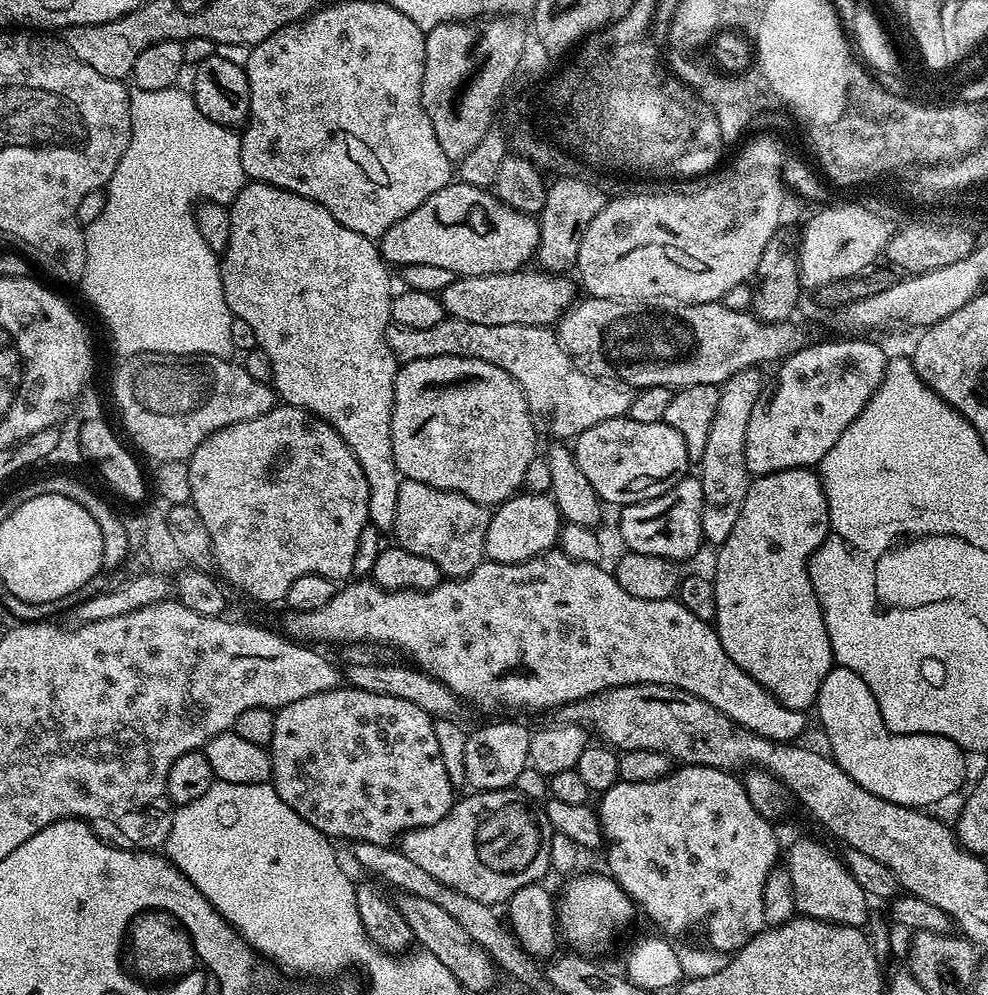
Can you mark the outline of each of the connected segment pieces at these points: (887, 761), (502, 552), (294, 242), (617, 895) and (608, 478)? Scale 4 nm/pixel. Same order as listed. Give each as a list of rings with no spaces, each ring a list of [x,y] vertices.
[[[833,666],[816,695],[815,712],[824,727],[824,736],[828,739],[827,751],[837,766],[846,770],[846,774],[850,774],[850,778],[854,778],[858,786],[870,790],[870,794],[878,794],[878,798],[886,798],[886,802],[924,810],[929,807],[927,804],[942,803],[964,784],[964,749],[945,736],[925,732],[915,732],[907,736],[891,732],[886,722],[882,722],[882,714],[878,710],[874,694],[870,694],[870,686],[866,686],[866,682],[862,682],[862,678],[854,674],[854,670]]]
[[[521,491],[505,500],[489,515],[486,526],[485,557],[493,564],[516,564],[520,560],[557,547],[562,517],[551,495]]]
[[[259,182],[245,183],[244,187],[240,189],[240,193],[232,199],[228,214],[229,242],[219,261],[220,281],[228,309],[232,311],[235,319],[248,323],[250,330],[254,330],[258,347],[270,358],[271,383],[274,385],[277,397],[285,405],[305,408],[313,416],[319,416],[344,439],[346,446],[350,446],[354,458],[358,458],[358,462],[366,474],[368,524],[381,534],[391,533],[394,526],[394,514],[397,513],[398,490],[402,479],[394,462],[394,446],[392,445],[392,403],[394,402],[394,382],[396,381],[398,361],[393,356],[386,339],[392,318],[394,287],[392,288],[392,280],[388,277],[389,265],[381,256],[377,241],[371,236],[363,236],[342,226],[342,222],[338,222],[338,218],[334,218],[334,214],[330,214],[330,210],[326,210],[321,204],[311,200],[309,196],[299,196],[290,190],[282,190],[278,186]]]
[[[603,874],[603,875],[604,876],[580,876],[580,875],[577,875],[575,878],[572,878],[572,879],[577,878],[577,880],[572,880],[569,882],[568,889],[566,889],[564,892],[564,901],[561,902],[561,900],[560,900],[559,904],[558,904],[558,928],[559,928],[559,931],[562,933],[563,939],[565,936],[565,938],[568,939],[570,943],[573,944],[573,945],[572,944],[569,944],[569,945],[571,945],[571,947],[573,949],[575,949],[575,951],[577,953],[580,953],[580,954],[594,954],[594,953],[590,953],[590,952],[602,951],[604,948],[604,943],[606,943],[607,940],[612,940],[615,938],[616,928],[620,928],[623,926],[623,924],[628,924],[632,920],[632,911],[634,912],[634,905],[633,905],[632,900],[630,899],[629,896],[627,896],[625,894],[625,892],[623,892],[620,889],[620,885],[617,884],[616,881],[612,879],[611,875],[608,875],[608,874]]]
[[[619,416],[600,420],[598,426],[580,432],[575,440],[578,466],[582,466],[582,474],[586,474],[590,486],[594,486],[605,505],[623,506],[658,498],[658,494],[666,494],[666,490],[683,480],[689,471],[690,461],[682,434],[663,422],[634,422],[627,416]]]

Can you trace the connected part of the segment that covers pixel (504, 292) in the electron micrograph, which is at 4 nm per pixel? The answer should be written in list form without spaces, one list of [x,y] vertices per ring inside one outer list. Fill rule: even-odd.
[[[547,270],[528,271],[461,276],[450,282],[450,286],[443,288],[438,295],[445,313],[453,320],[470,322],[478,326],[555,325],[577,299],[577,285],[572,285],[564,274],[555,274]]]

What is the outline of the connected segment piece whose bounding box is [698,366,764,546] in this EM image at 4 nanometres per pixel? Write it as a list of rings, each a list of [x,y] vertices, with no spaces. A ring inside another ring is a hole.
[[[756,366],[747,368],[719,385],[718,410],[714,410],[714,422],[710,422],[706,450],[698,462],[698,479],[704,499],[702,534],[709,545],[719,546],[726,542],[726,538],[730,538],[730,530],[734,530],[734,522],[738,522],[738,514],[742,514],[742,502],[746,502],[750,483],[744,453],[746,426],[750,422],[750,414],[754,414],[754,406],[762,399],[760,391],[764,388],[764,380],[760,377],[760,371]]]

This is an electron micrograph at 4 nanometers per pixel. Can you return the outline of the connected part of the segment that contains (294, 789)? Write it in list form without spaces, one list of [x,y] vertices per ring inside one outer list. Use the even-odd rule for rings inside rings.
[[[351,686],[330,688],[325,692],[318,692],[298,698],[276,712],[274,718],[274,736],[270,745],[272,757],[271,785],[276,789],[278,798],[290,806],[310,826],[317,828],[321,834],[329,838],[341,836],[347,842],[370,842],[371,844],[391,845],[401,834],[412,828],[425,828],[441,820],[449,812],[454,803],[454,787],[447,776],[446,767],[442,762],[438,741],[434,736],[433,717],[423,712],[414,702],[406,702],[402,698],[392,698],[390,694],[374,694],[366,690],[358,690]]]

